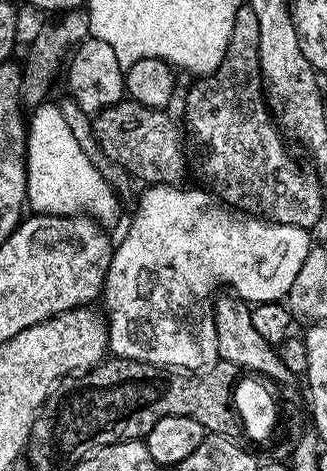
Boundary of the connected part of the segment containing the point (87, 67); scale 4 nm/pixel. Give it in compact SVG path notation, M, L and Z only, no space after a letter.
M94 38L84 39L74 52L66 65L65 76L67 72L67 84L71 87L70 95L81 106L81 110L89 114L98 114L103 109L111 108L124 99L123 76L127 76L126 95L130 99L150 108L166 109L168 107L167 103L170 102L171 95L175 92L174 74L176 73L166 60L145 58L126 69L125 72L125 69L117 62L117 54L113 54L113 46Z

